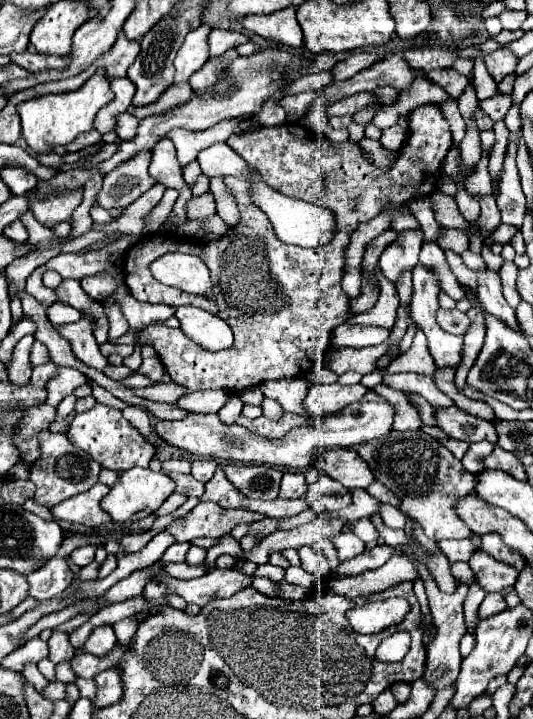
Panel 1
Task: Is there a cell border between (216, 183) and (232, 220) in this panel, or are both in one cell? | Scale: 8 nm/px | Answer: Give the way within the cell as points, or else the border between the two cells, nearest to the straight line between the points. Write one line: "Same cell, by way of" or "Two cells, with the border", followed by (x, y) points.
Same cell, by way of (225, 202)

